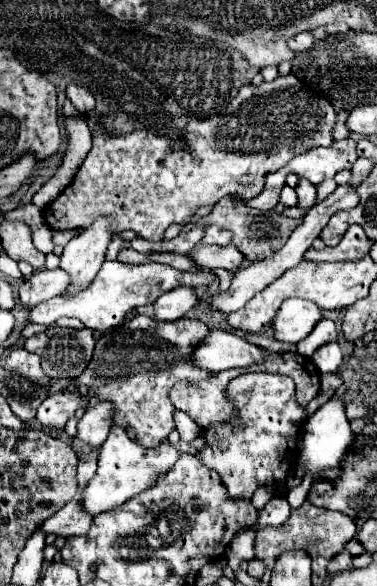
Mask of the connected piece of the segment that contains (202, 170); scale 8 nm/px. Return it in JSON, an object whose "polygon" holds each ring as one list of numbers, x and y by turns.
{"polygon":[[289,74,277,76,273,82,263,82,261,86,243,86,229,102,225,114,207,120,191,120,185,128,185,146,179,142,173,146,165,136,153,132,131,132,113,138,97,128,93,132,93,148,79,166,73,182,45,208,45,222,53,230,83,230,95,216,105,214,111,218,115,232,135,230,145,240,159,242,171,224,189,222,201,206,213,206,229,194,237,194,245,200,255,198,263,190,265,176,283,168,289,156,303,154,315,146,333,144,335,122,337,112,333,106]]}

